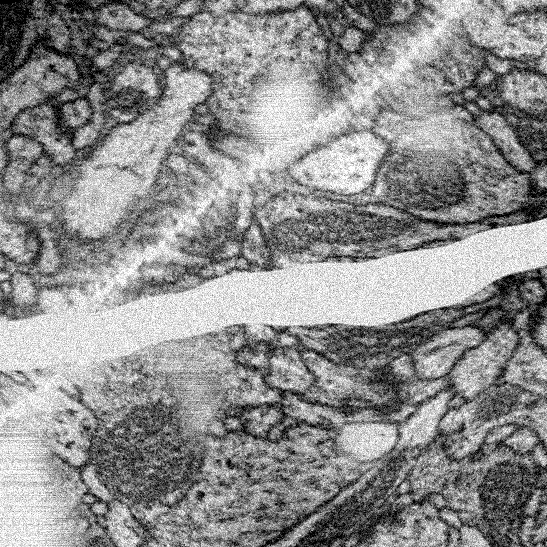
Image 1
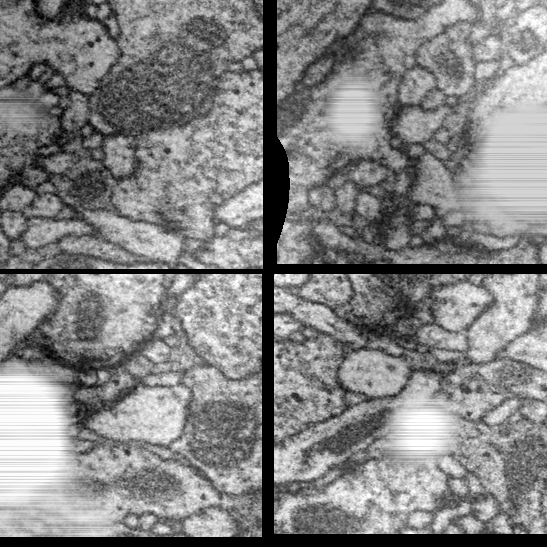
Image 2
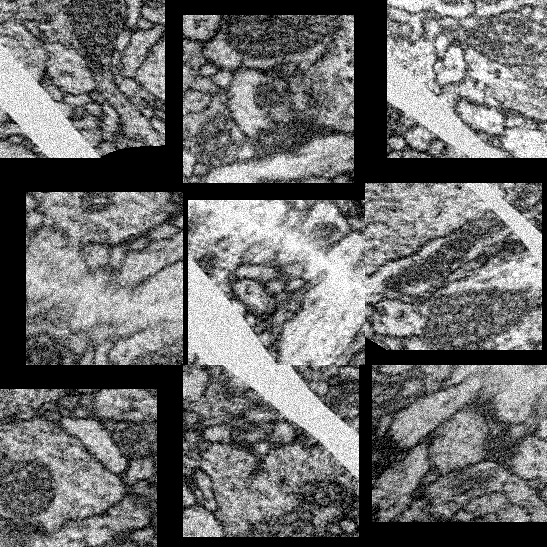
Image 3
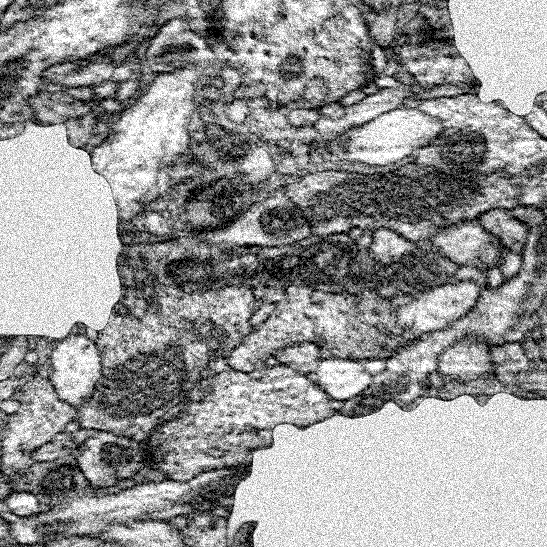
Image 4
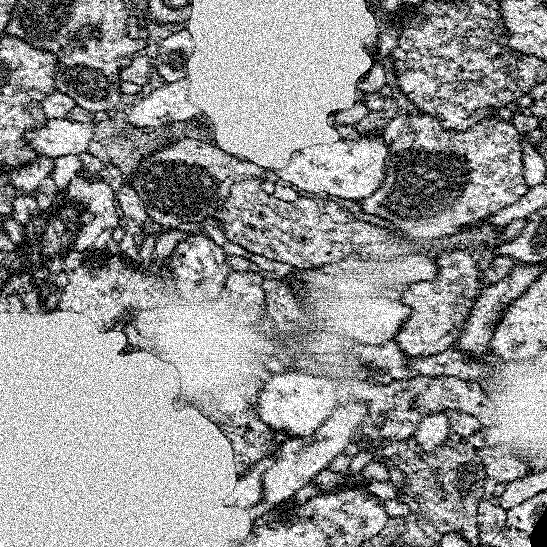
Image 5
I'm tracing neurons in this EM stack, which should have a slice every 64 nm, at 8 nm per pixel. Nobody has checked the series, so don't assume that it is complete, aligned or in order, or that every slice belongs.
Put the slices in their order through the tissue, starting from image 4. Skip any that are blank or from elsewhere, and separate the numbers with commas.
4, 3, 1, 2, 5

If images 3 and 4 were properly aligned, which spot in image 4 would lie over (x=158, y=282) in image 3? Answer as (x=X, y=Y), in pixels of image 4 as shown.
(x=347, y=139)

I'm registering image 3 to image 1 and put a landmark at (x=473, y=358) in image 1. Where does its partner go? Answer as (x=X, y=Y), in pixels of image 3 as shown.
(x=442, y=431)

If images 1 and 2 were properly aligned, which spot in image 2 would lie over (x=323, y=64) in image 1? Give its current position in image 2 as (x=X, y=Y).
(x=157, y=298)

